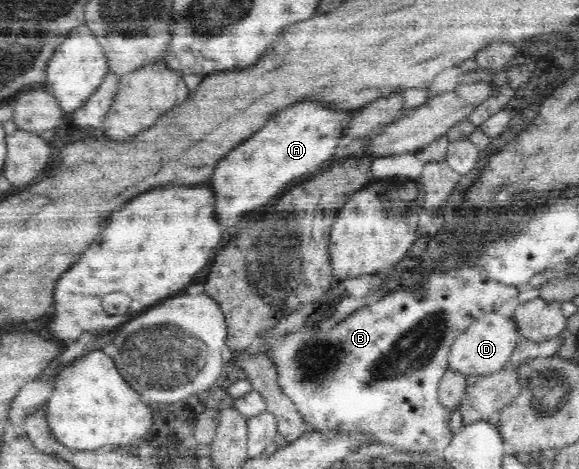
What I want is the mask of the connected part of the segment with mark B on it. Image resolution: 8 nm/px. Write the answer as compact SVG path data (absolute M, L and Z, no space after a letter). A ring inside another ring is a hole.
M461 268L456 270L448 270L448 272L432 272L424 284L406 290L394 290L390 294L386 294L384 298L376 300L374 304L363 302L359 305L358 310L350 314L348 318L337 322L334 328L330 330L316 330L312 328L310 332L294 332L288 334L278 347L272 348L267 353L272 365L278 371L278 383L280 383L281 391L288 395L292 402L296 405L305 423L309 425L309 430L331 430L332 432L339 432L340 435L352 435L354 432L361 432L362 435L372 435L372 439L380 444L388 444L394 448L400 448L408 451L416 451L416 453L440 453L450 445L453 438L452 428L450 427L451 413L446 406L438 401L438 389L444 374L449 371L449 358L451 347L454 345L456 338L459 338L474 322L476 319L481 318L483 315L495 312L505 302L515 300L518 297L519 291L516 286L510 286L496 282L488 278L481 270L477 268Z

